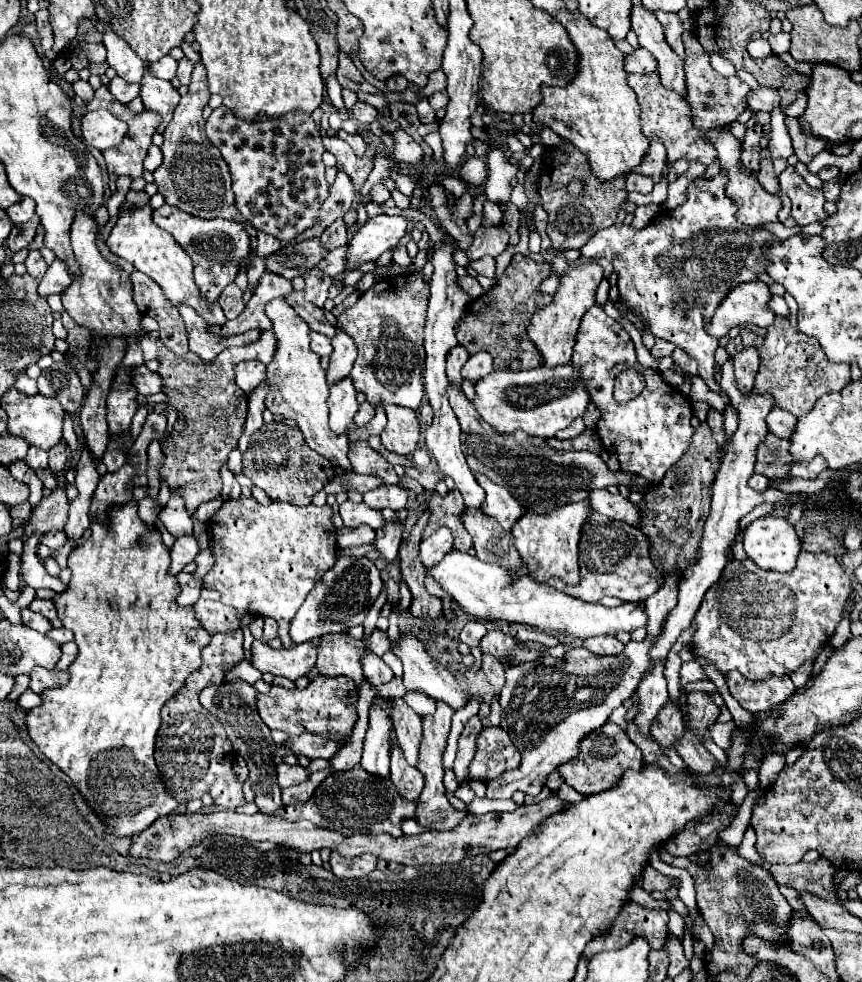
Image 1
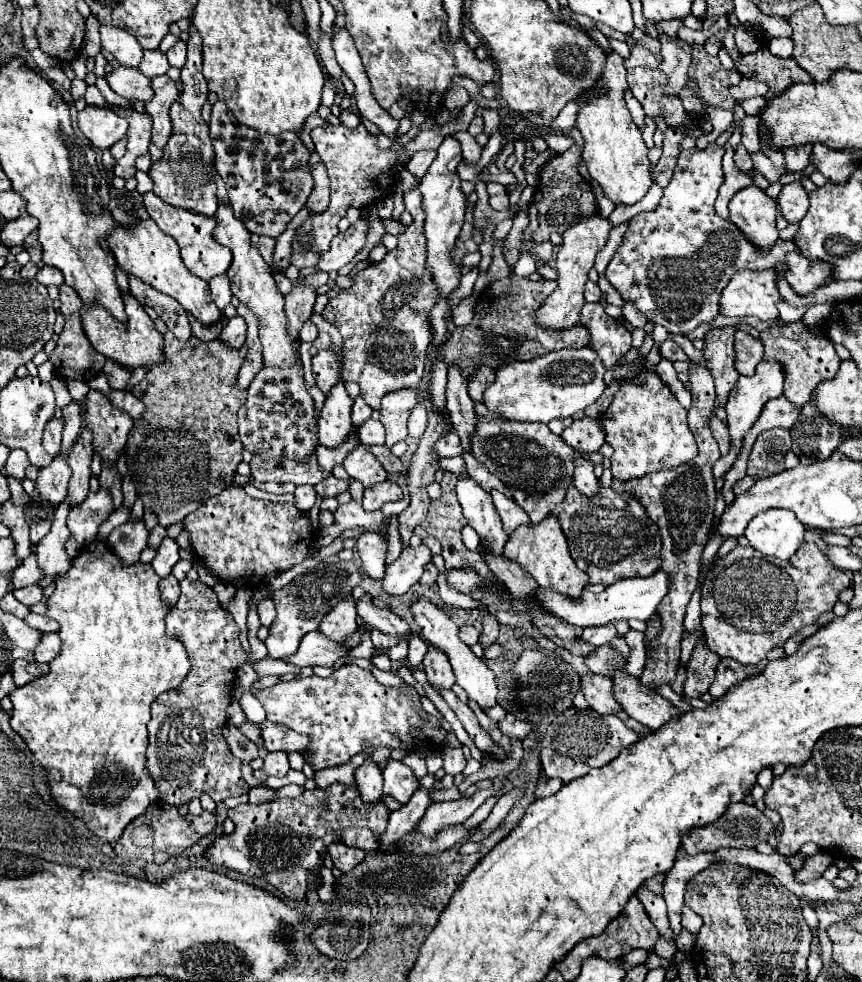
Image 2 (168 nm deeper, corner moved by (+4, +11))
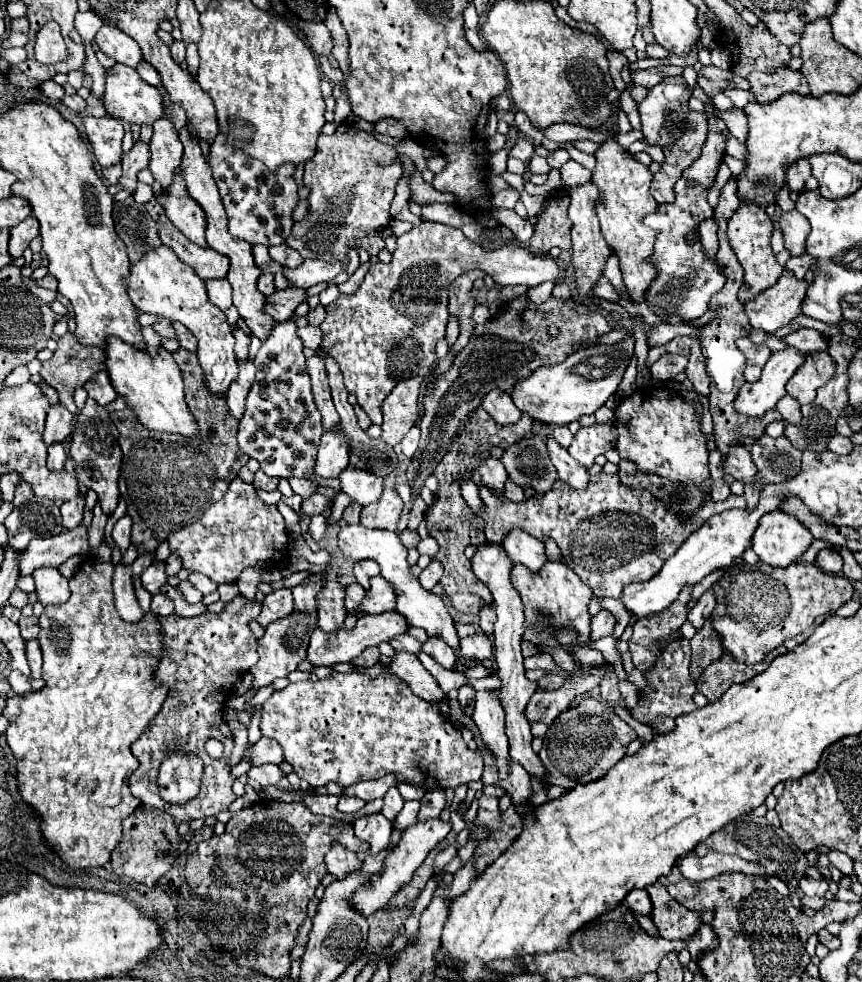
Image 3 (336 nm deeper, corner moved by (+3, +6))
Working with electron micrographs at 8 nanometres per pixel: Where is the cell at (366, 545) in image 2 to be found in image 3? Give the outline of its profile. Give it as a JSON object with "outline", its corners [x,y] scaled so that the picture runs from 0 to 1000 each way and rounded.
{"outline":[[[423,569],[423,571],[414,571],[410,577],[410,586],[416,592],[416,596],[421,596],[423,600],[428,600],[428,590],[433,586],[440,586],[440,575],[433,573],[433,569]]]}

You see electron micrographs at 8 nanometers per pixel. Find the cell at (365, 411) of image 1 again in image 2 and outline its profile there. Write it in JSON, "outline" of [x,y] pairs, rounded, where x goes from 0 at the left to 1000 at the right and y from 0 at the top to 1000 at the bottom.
{"outline":[[[415,403],[411,407],[411,415],[408,415],[408,430],[411,430],[411,434],[422,432],[429,424],[432,424],[432,415]]]}

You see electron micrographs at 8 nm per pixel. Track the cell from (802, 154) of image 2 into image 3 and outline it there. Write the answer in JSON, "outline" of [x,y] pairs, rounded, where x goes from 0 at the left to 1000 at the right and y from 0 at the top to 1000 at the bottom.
{"outline":[[[927,162],[922,166],[918,166],[911,174],[911,180],[913,180],[913,188],[918,192],[932,192],[934,184],[941,180],[941,168],[936,162]]]}

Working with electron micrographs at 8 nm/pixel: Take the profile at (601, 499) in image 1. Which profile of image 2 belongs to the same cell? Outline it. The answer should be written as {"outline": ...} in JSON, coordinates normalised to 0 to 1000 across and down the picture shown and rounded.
{"outline":[[[666,464],[664,466],[668,477],[666,477],[666,495],[677,501],[680,505],[689,505],[691,503],[691,493],[694,493],[694,487],[689,485],[687,481],[687,470],[682,470],[680,466],[675,464]]]}

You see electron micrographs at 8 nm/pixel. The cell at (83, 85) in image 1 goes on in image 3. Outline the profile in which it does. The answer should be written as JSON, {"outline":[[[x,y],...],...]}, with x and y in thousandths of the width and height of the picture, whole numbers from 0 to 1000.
{"outline":[[[87,95],[87,97],[75,97],[71,103],[73,103],[80,111],[85,111],[85,113],[89,113],[89,115],[96,115],[96,111],[99,111],[99,101],[92,99],[89,95]]]}

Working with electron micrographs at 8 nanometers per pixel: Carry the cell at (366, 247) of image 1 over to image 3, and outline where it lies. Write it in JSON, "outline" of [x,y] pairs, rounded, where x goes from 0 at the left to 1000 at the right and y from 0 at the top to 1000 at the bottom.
{"outline":[[[354,264],[352,270],[345,274],[328,274],[328,280],[338,286],[340,292],[358,294],[372,286],[382,288],[389,280],[398,278],[400,274],[403,274],[403,270],[396,266],[377,268],[377,266],[368,266],[368,264]]]}

